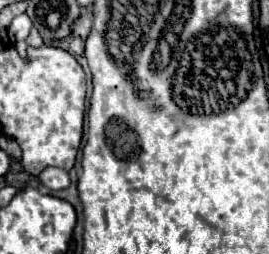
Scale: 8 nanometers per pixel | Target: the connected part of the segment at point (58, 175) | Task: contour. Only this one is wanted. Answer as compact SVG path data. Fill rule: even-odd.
M45 168L39 174L39 180L49 190L63 190L69 186L69 174L63 168Z

